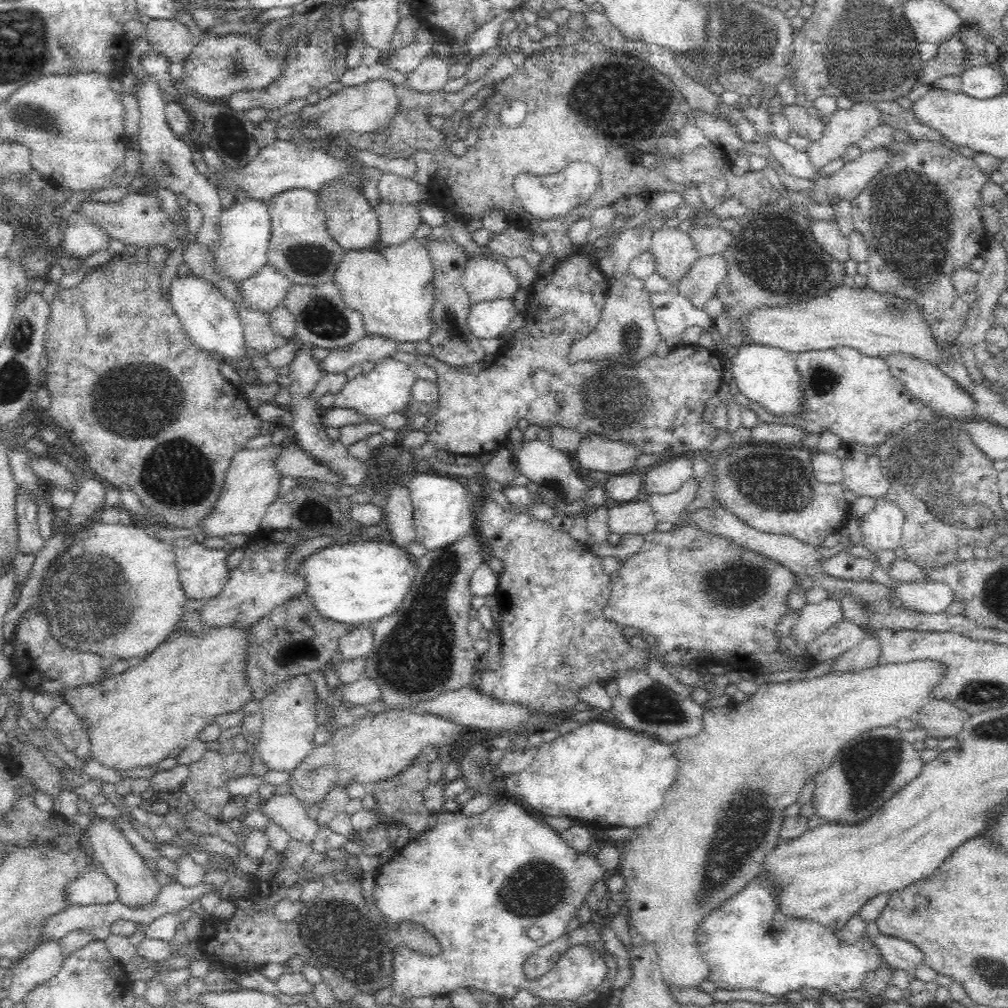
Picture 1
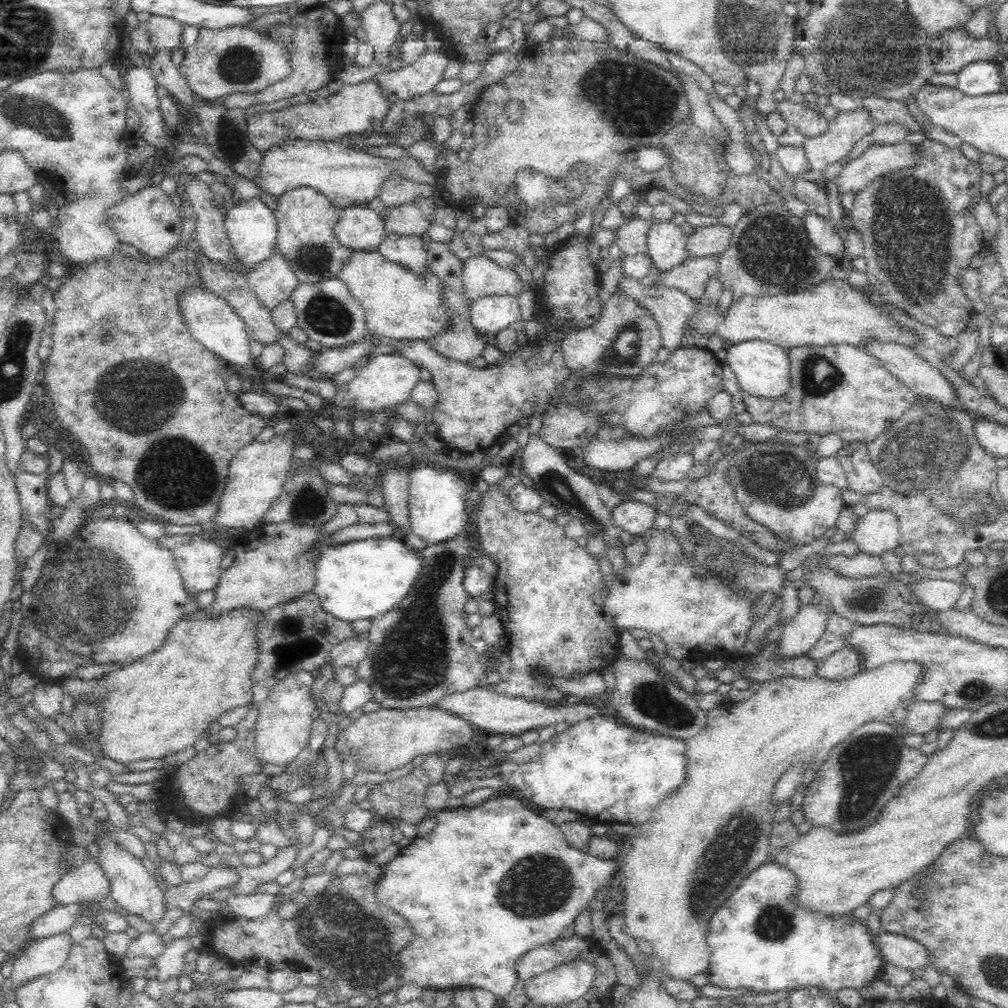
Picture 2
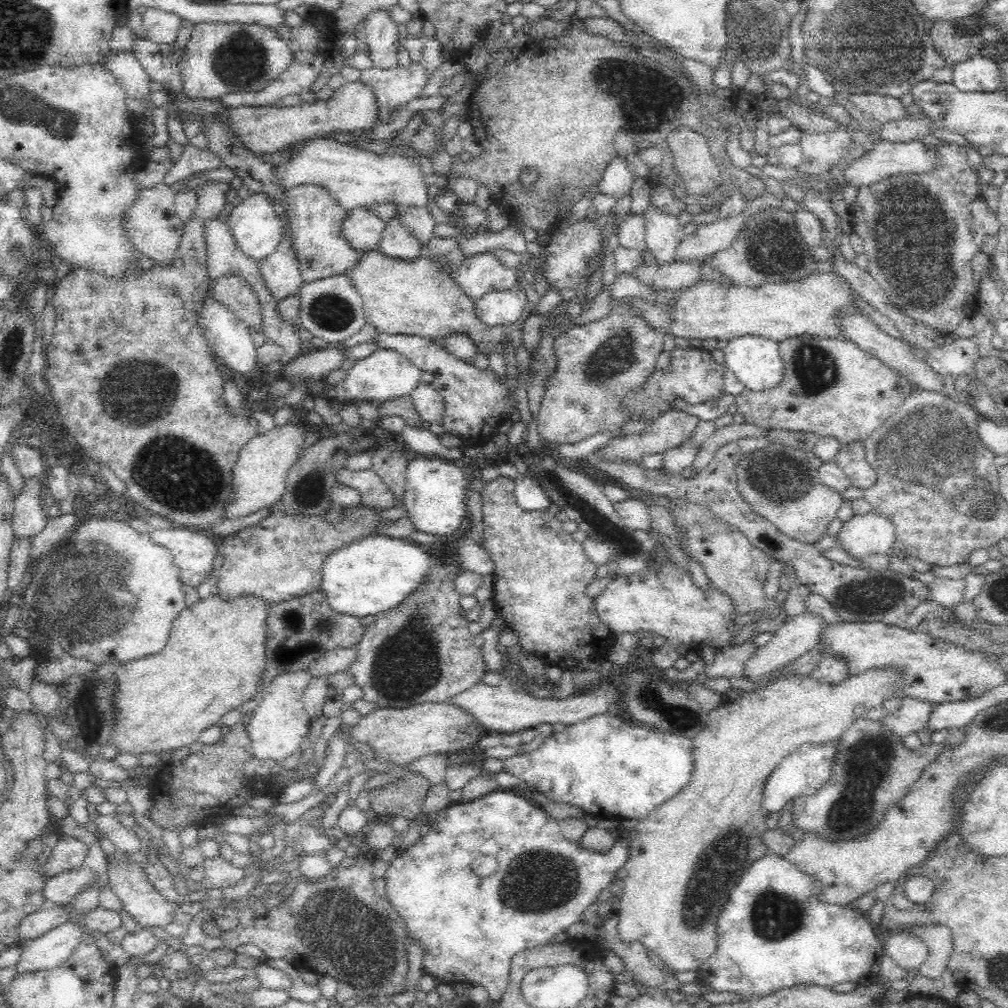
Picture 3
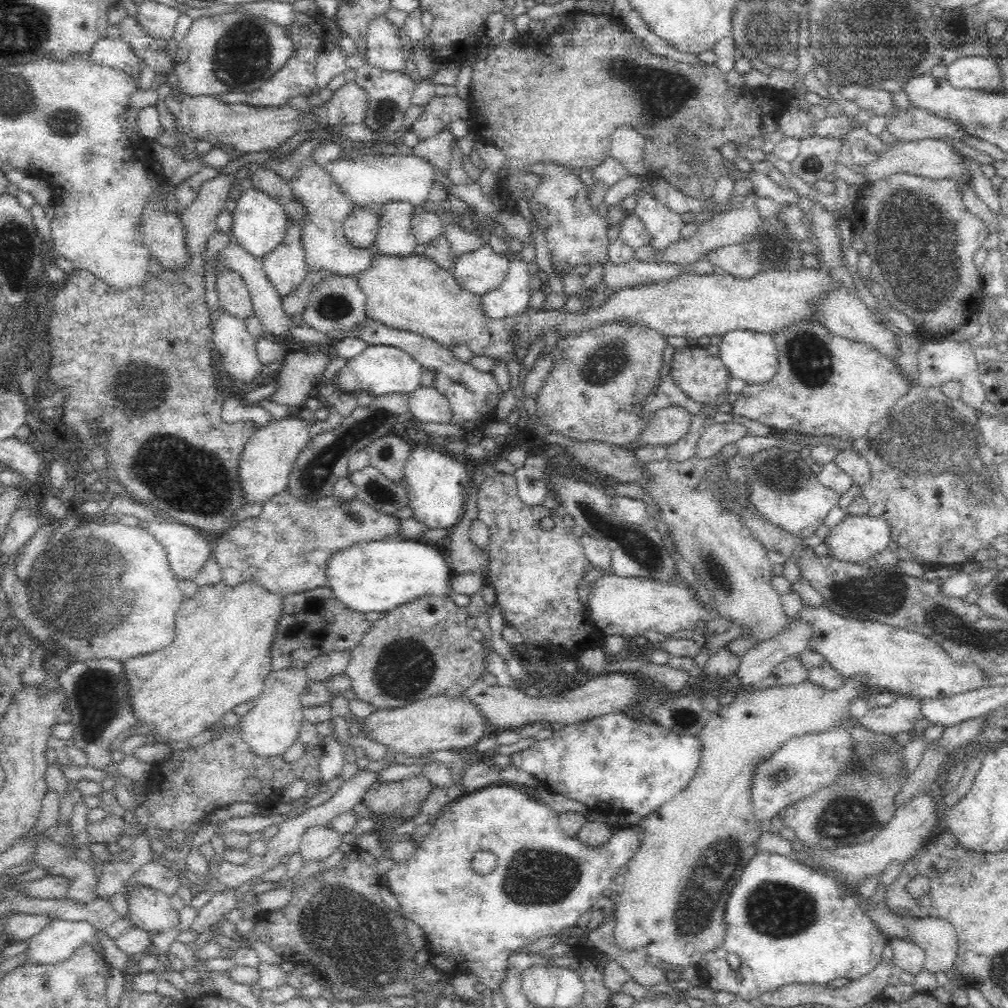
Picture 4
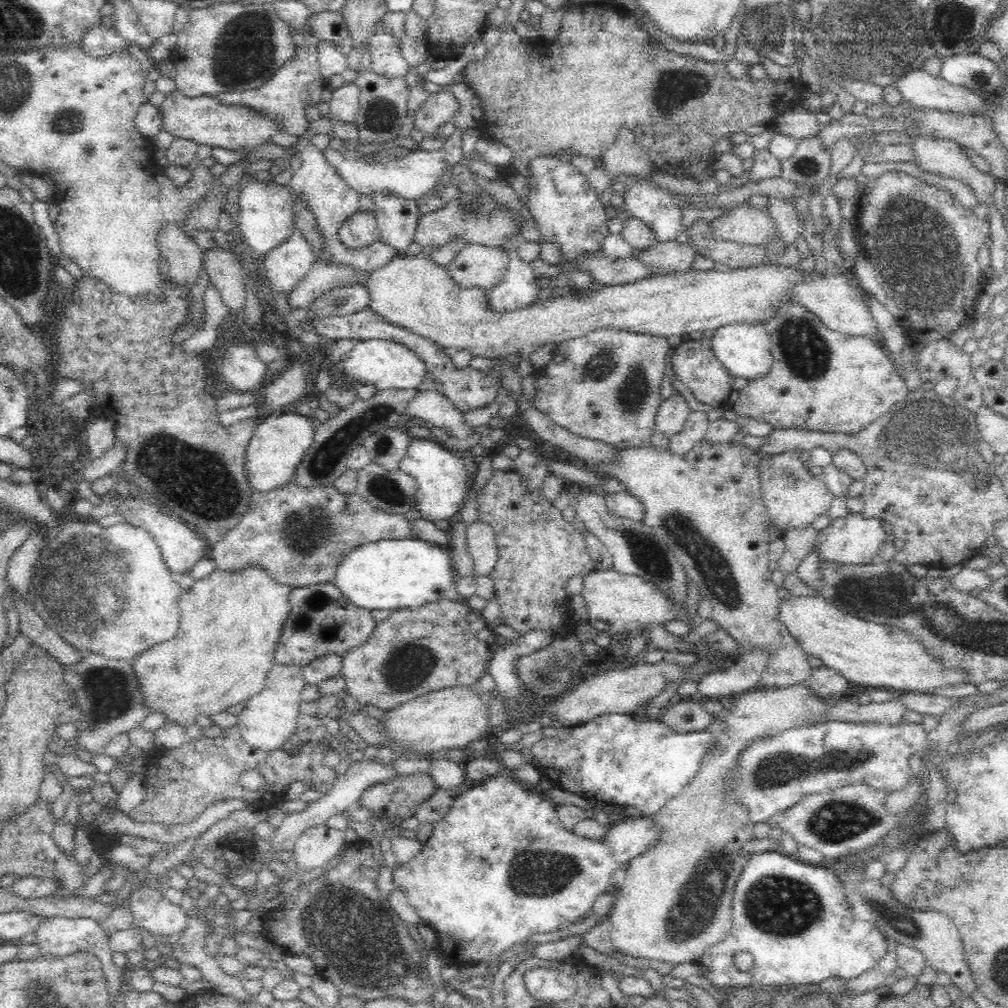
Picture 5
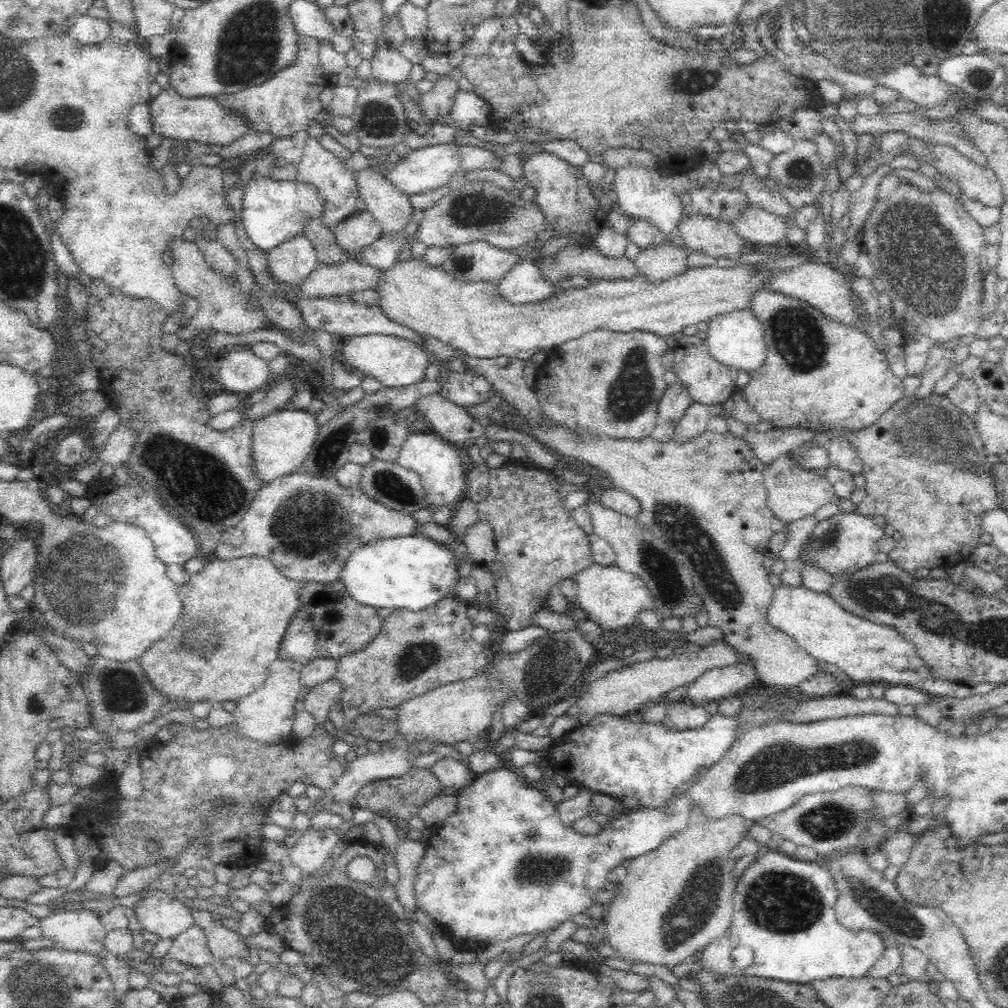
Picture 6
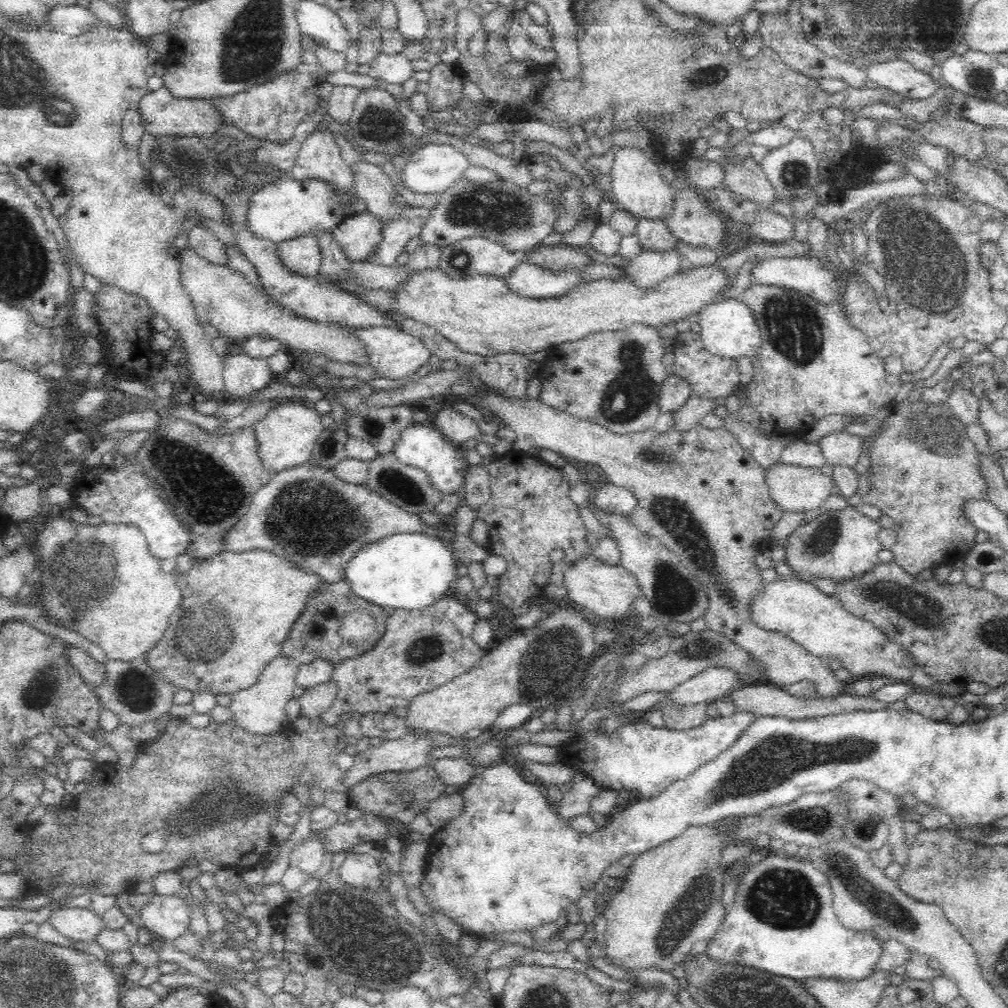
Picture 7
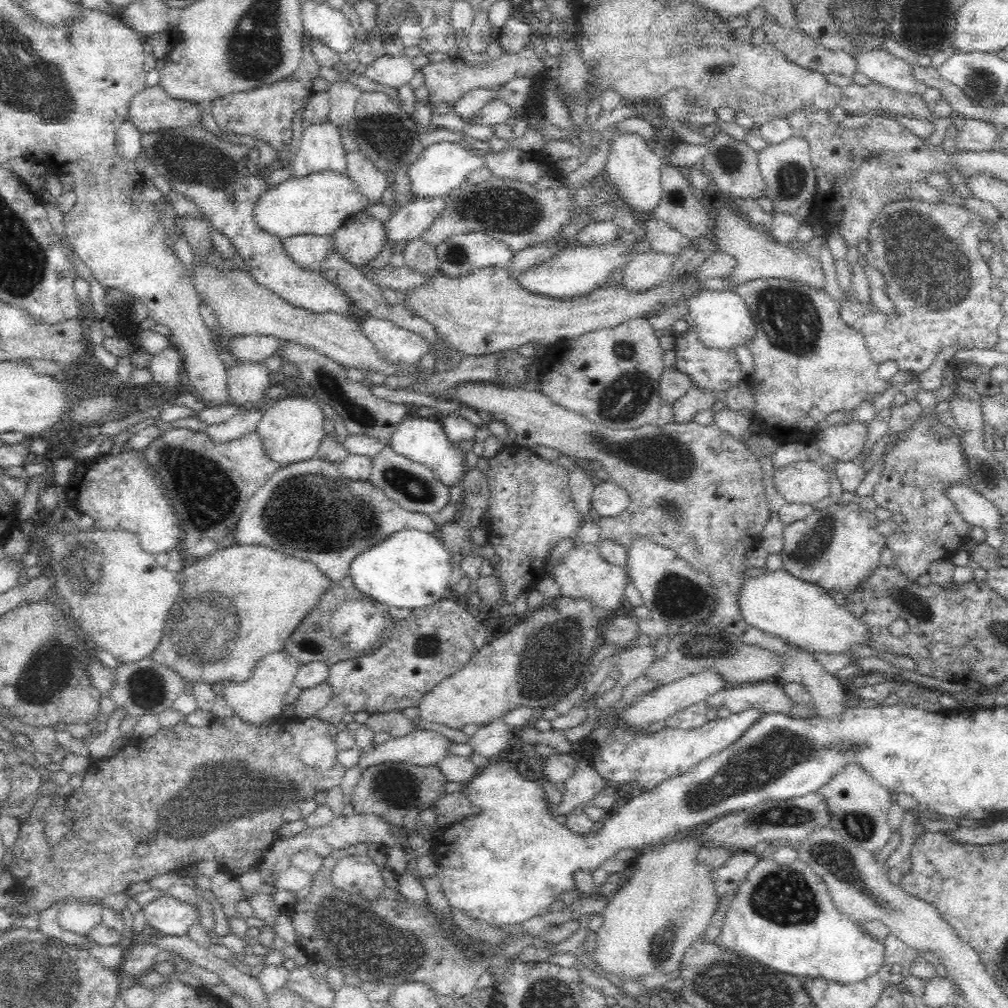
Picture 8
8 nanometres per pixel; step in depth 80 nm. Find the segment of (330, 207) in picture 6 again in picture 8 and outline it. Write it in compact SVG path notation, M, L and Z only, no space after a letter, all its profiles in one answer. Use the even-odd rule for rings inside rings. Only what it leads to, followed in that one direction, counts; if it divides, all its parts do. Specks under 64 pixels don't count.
M328 119L310 121L303 126L300 147L290 165L292 176L306 176L325 170L345 172L345 153L337 124Z

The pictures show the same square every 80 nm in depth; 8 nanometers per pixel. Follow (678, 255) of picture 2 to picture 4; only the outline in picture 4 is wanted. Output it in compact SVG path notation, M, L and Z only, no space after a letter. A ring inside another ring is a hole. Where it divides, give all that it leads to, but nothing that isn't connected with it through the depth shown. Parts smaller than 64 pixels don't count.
M647 184L638 190L634 209L630 213L644 223L650 235L650 245L655 250L666 248L681 239L680 230L684 225L682 215L673 212L664 202L658 200Z

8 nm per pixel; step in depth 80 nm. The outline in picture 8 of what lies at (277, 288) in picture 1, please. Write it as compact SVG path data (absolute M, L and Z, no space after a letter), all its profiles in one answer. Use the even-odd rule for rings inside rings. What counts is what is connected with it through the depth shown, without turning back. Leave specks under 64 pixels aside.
M302 233L283 239L286 253L294 259L298 266L318 271L322 262L333 251L334 233L324 236Z

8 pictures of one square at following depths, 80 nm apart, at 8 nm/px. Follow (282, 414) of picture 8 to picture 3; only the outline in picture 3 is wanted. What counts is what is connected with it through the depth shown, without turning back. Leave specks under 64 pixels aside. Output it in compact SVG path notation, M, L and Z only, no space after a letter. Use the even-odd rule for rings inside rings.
M292 419L284 426L275 425L264 434L258 433L251 438L239 452L234 466L234 498L226 508L226 518L236 519L268 508L282 497L290 468L296 462L304 446L308 429Z

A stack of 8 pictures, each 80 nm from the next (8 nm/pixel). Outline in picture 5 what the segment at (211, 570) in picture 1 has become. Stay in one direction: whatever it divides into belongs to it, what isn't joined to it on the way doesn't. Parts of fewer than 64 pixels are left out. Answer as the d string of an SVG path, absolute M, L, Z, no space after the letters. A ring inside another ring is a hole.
M124 496L122 500L116 502L116 512L125 523L145 528L150 533L158 545L161 559L170 572L190 574L196 563L205 557L205 542L183 522L178 522L176 518L160 512L152 502L146 502L134 496Z

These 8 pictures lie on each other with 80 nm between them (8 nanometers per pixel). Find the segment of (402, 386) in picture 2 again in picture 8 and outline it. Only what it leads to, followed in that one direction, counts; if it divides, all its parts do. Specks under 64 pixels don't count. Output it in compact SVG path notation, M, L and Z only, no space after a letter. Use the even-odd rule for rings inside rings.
M366 316L361 328L376 349L391 361L418 364L429 351L429 342L420 334L402 329L387 318Z

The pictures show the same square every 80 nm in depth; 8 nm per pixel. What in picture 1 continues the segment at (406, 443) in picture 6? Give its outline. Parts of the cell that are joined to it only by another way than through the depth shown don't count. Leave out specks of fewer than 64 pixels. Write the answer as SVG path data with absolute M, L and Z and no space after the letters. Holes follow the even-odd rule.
M417 472L408 480L411 507L413 510L413 525L415 541L426 550L437 549L470 535L474 526L474 512L477 500L468 493L458 480L434 472Z

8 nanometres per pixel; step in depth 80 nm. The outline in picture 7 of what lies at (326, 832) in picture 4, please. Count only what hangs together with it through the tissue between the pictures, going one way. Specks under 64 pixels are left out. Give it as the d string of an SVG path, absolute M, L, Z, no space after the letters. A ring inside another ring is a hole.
M322 839L296 846L289 855L289 864L305 874L319 875L327 865Z

